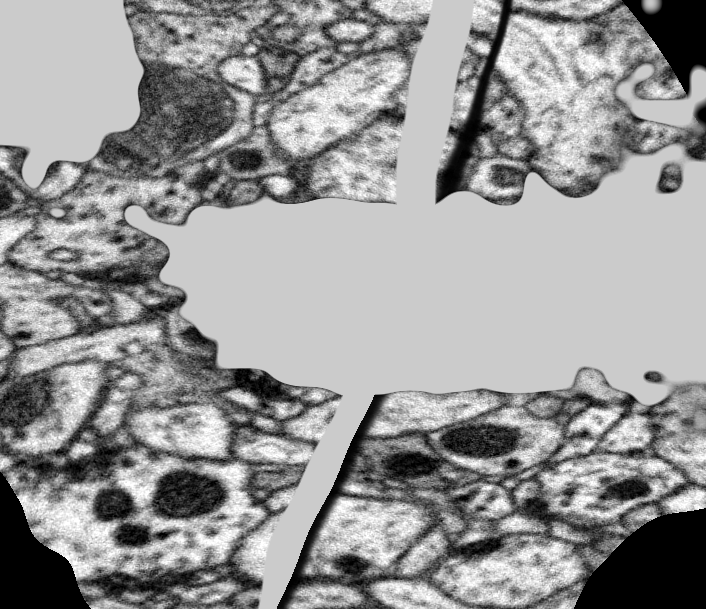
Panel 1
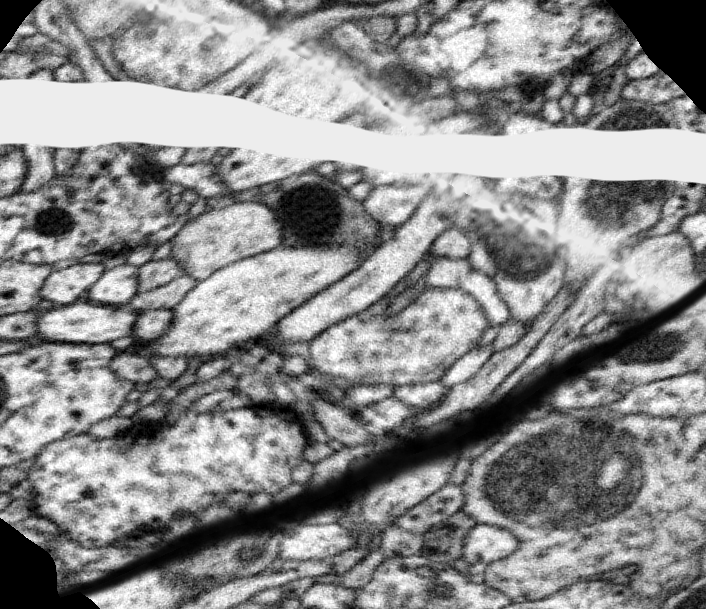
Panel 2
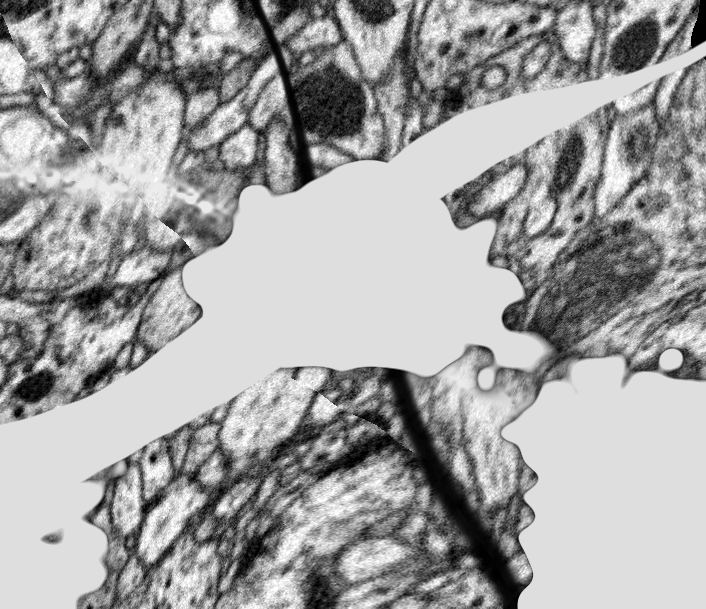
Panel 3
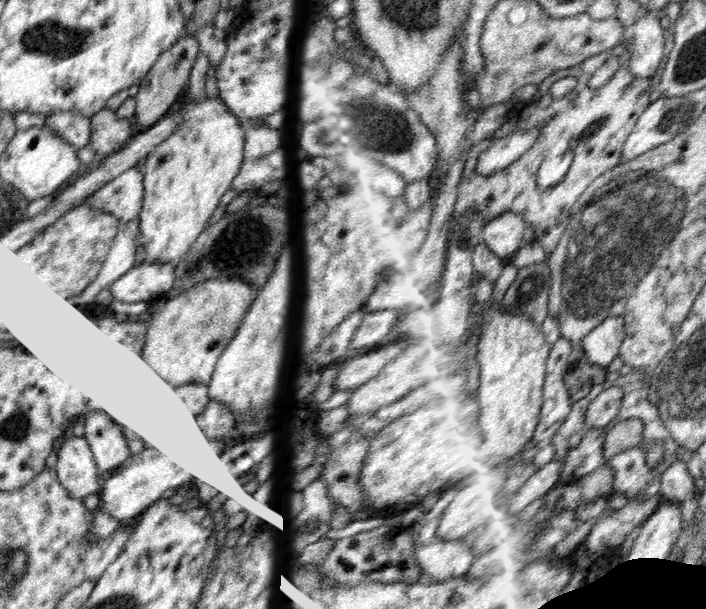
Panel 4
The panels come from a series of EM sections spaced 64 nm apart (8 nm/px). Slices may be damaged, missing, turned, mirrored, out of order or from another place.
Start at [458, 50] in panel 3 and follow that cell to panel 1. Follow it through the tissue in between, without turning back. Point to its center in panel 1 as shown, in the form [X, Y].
[32, 320]

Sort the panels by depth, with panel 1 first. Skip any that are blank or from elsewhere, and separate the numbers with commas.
1, 4, 3, 2

